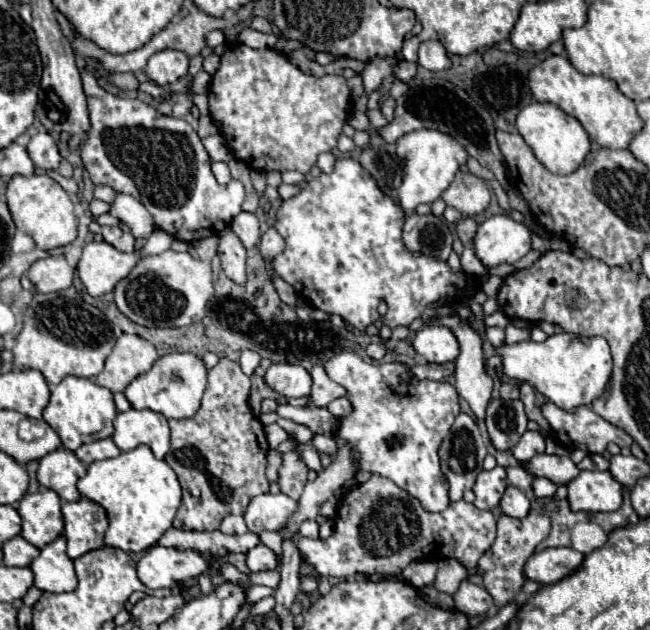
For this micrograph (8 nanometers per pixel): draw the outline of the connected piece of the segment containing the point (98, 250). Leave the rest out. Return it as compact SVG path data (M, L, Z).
M90 241L84 245L76 269L86 291L96 297L110 293L116 283L130 273L138 259L140 253L122 253L106 241Z

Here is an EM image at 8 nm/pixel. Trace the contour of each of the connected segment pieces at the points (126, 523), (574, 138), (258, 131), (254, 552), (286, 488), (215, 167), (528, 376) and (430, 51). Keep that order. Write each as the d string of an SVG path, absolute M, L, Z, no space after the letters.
M146 445L120 453L114 459L94 461L86 477L78 481L78 491L106 509L108 529L104 531L104 543L126 553L150 549L172 527L182 499L176 473L164 459L156 459Z
M530 103L522 113L518 113L516 119L518 133L524 137L526 145L532 149L536 159L552 173L566 175L576 171L582 163L584 157L590 151L590 137L584 131L584 127L570 115L562 113L556 105L546 105L546 103Z
M228 45L220 57L220 67L210 83L210 115L236 159L242 159L250 169L256 171L300 171L310 173L320 153L332 151L338 145L342 127L350 113L350 89L342 75L314 77L300 71L290 59L278 49L256 51L248 45Z
M260 543L260 545L256 545L254 549L250 549L246 553L246 563L248 563L252 573L256 573L256 571L270 571L270 569L278 567L278 555L270 547Z
M296 451L284 453L284 463L280 467L280 479L278 479L282 493L298 501L306 483L306 475L308 475L308 467L300 461L298 453Z
M212 163L212 173L220 185L228 185L232 181L228 165L226 163Z
M560 333L548 337L544 343L522 341L516 345L502 345L502 369L508 377L528 381L546 399L560 409L576 413L582 405L592 405L604 395L612 375L612 355L604 337L576 337L572 333Z
M424 41L418 49L418 65L430 71L442 71L450 67L450 59L440 41Z

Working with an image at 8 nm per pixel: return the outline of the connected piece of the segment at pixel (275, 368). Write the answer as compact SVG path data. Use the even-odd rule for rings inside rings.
M274 363L268 367L264 381L284 397L306 397L310 393L310 373L302 365Z

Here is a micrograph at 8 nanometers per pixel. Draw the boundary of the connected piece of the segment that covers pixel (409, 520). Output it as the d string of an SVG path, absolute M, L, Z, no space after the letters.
M372 475L364 485L356 485L342 495L336 509L336 517L334 517L334 531L328 539L306 539L296 535L296 545L300 553L306 557L306 561L314 565L320 577L352 577L352 575L370 577L374 573L400 573L412 561L418 561L418 559L432 559L432 561L456 559L466 567L468 575L474 575L478 559L482 557L484 551L490 549L490 545L494 543L494 537L496 537L496 519L492 511L482 511L474 503L468 503L462 499L462 501L450 503L440 513L432 513L432 511L426 511L418 499L398 489L390 479Z

